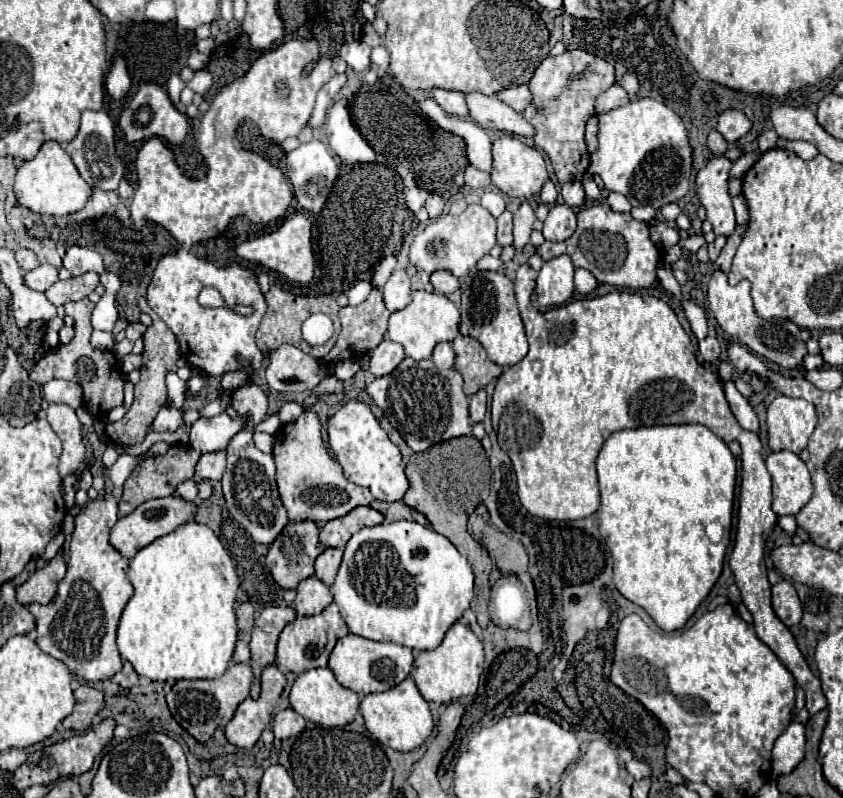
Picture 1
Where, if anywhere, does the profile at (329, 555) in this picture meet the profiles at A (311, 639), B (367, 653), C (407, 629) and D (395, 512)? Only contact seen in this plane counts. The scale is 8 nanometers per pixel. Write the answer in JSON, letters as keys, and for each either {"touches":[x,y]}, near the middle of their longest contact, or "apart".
{"A":"apart","B":"apart","C":{"touches":[338,568]},"D":"apart"}

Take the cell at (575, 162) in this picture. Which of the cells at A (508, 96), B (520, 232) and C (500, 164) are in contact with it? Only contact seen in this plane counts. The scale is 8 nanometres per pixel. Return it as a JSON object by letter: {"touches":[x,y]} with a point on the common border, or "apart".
{"A":{"touches":[531,99]},"B":"apart","C":{"touches":[536,147]}}

